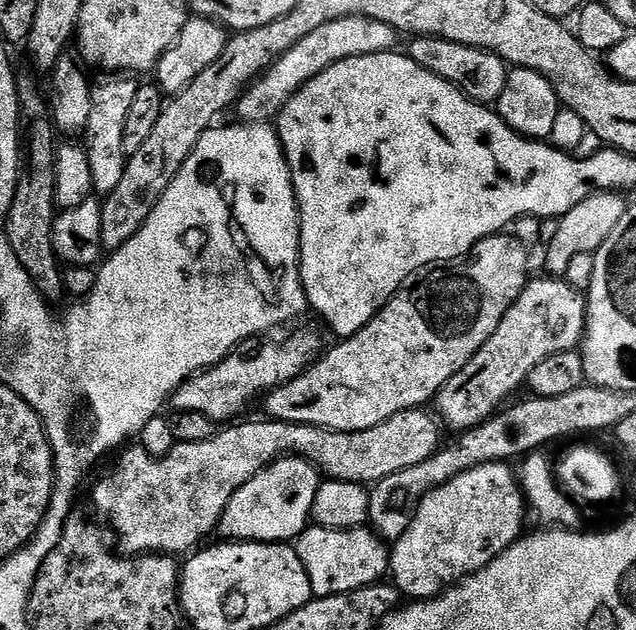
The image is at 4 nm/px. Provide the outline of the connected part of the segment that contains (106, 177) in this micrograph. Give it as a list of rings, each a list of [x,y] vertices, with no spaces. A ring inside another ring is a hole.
[[[106,72],[99,82],[91,85],[92,113],[88,115],[88,124],[84,135],[84,145],[88,156],[88,165],[92,168],[94,194],[105,196],[116,192],[120,179],[124,176],[126,159],[124,152],[124,124],[128,124],[128,111],[138,91],[139,79],[134,76],[123,76],[118,72]]]

